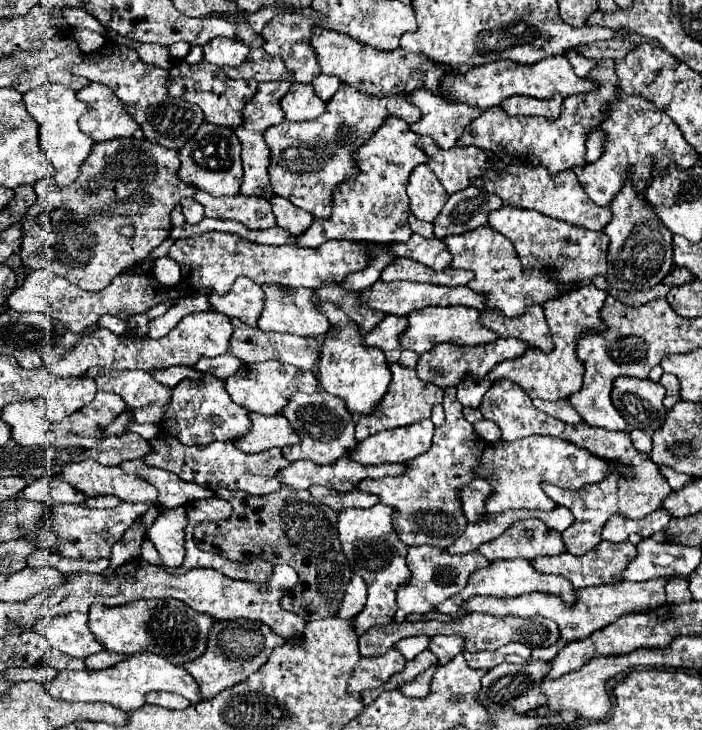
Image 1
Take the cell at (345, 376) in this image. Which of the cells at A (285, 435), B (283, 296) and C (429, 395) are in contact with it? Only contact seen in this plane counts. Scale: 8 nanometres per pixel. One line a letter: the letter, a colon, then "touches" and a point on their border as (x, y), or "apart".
A: apart
B: touches (326, 317)
C: touches (384, 396)

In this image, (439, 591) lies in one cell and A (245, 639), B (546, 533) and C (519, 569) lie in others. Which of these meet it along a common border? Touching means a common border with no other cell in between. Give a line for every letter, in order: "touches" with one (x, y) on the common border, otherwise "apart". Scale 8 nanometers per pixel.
A: apart
B: touches (483, 556)
C: touches (464, 586)

